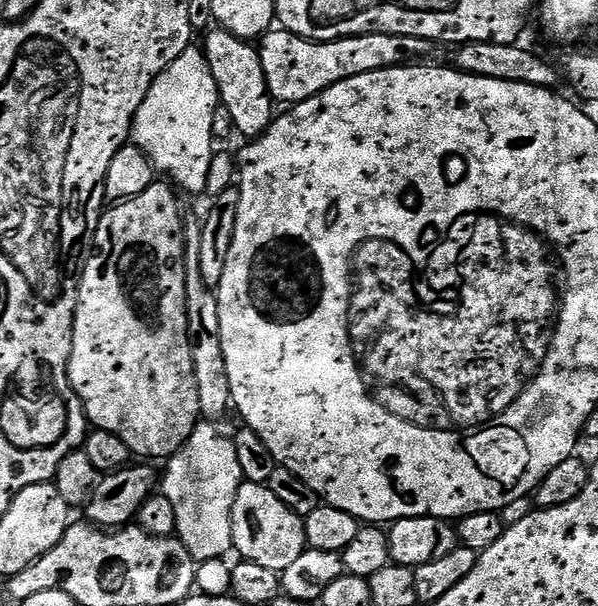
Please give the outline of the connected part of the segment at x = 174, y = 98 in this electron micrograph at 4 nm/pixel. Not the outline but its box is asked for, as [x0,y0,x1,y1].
[132,46,219,196]

